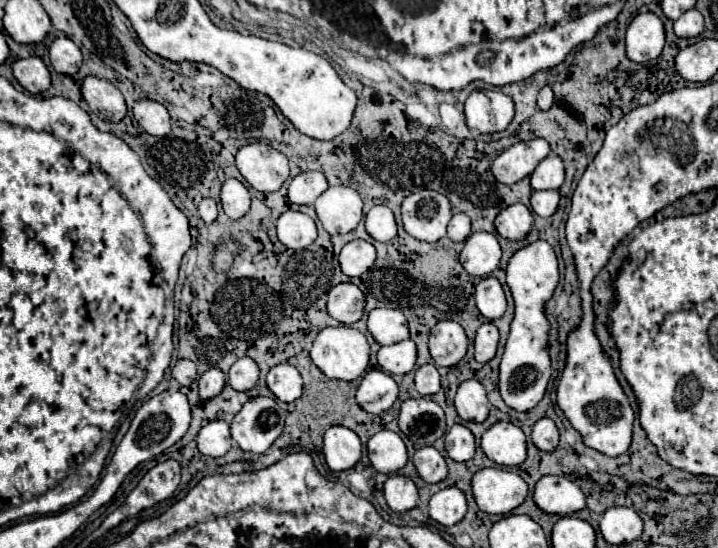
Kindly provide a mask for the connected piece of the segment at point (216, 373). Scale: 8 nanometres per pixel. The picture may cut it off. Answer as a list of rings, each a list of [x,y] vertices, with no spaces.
[[[210,368],[208,372],[204,372],[200,378],[198,378],[198,386],[200,386],[200,396],[204,400],[210,400],[214,396],[218,396],[222,392],[226,384],[226,376],[222,370],[218,368]]]

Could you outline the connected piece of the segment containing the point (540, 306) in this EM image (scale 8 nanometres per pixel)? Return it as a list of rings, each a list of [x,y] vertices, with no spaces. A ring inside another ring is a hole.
[[[536,240],[516,250],[506,266],[506,284],[510,286],[516,310],[500,362],[498,388],[506,406],[516,412],[528,412],[542,400],[552,374],[548,358],[548,320],[544,316],[544,302],[552,296],[558,284],[558,260],[550,244],[544,240]]]

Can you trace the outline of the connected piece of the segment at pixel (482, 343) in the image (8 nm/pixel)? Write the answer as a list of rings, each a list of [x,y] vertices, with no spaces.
[[[492,322],[482,324],[476,330],[476,338],[474,338],[474,358],[478,362],[492,360],[496,354],[496,348],[498,348],[498,340],[500,340],[498,328]]]

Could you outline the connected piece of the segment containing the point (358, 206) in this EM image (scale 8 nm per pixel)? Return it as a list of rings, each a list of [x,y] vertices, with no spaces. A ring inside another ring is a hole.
[[[330,186],[314,204],[314,210],[330,234],[352,232],[362,218],[362,198],[354,188]]]

